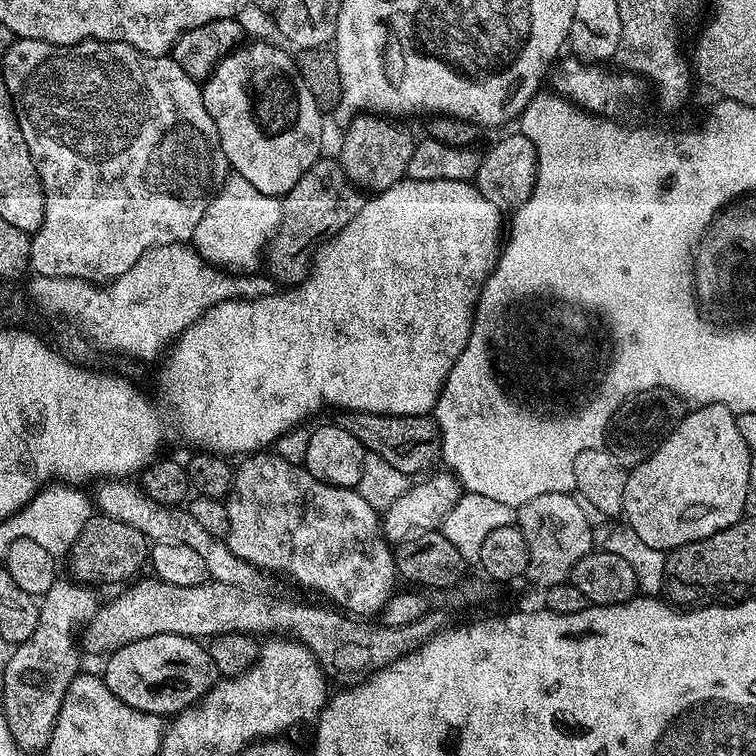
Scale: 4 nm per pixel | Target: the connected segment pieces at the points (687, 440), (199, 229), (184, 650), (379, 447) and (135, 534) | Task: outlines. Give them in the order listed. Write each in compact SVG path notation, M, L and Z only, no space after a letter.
M701 404L693 407L680 421L678 426L670 435L661 442L658 450L646 458L646 462L639 464L637 468L631 469L624 477L624 510L622 513L627 527L632 528L634 534L650 547L657 551L667 554L673 548L681 548L690 542L698 542L702 538L710 538L710 534L718 534L718 530L726 530L726 526L734 526L739 520L745 519L746 513L746 494L748 493L748 483L750 482L750 462L754 458L753 449L746 446L746 442L739 436L738 422L736 421L737 413L730 411L726 406L721 404Z
M232 174L225 180L212 205L202 214L202 222L194 226L190 241L208 264L233 274L252 274L261 267L266 249L275 236L282 218L283 203L270 194L262 194L258 186L250 186L246 178Z
M154 634L138 642L130 642L107 657L108 665L102 671L102 679L108 689L126 706L139 712L161 718L172 718L199 704L206 693L218 682L218 673L207 647L195 636L182 634Z
M345 411L338 423L341 428L350 430L354 438L371 455L380 456L394 470L416 478L419 472L424 472L432 463L437 463L440 455L440 431L436 428L435 419L427 416L383 416L369 412Z
M94 514L86 522L82 534L74 542L66 563L73 568L75 575L89 586L96 584L120 584L123 580L131 581L140 567L150 560L150 541L134 526L118 522L103 514Z

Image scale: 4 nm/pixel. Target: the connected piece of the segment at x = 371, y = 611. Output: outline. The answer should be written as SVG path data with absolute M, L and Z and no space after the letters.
M252 454L239 461L226 503L230 514L228 549L245 564L268 572L281 572L304 588L321 592L337 609L352 618L376 618L398 588L396 554L384 535L381 517L356 488L339 488L314 478L308 469L274 454Z

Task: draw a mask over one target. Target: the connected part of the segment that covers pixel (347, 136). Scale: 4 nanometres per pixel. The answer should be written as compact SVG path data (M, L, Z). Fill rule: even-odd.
M374 112L356 114L353 117L344 128L339 162L357 188L368 194L385 192L407 177L410 156L414 154L417 141L412 140L411 134L400 125L403 123L395 119Z

